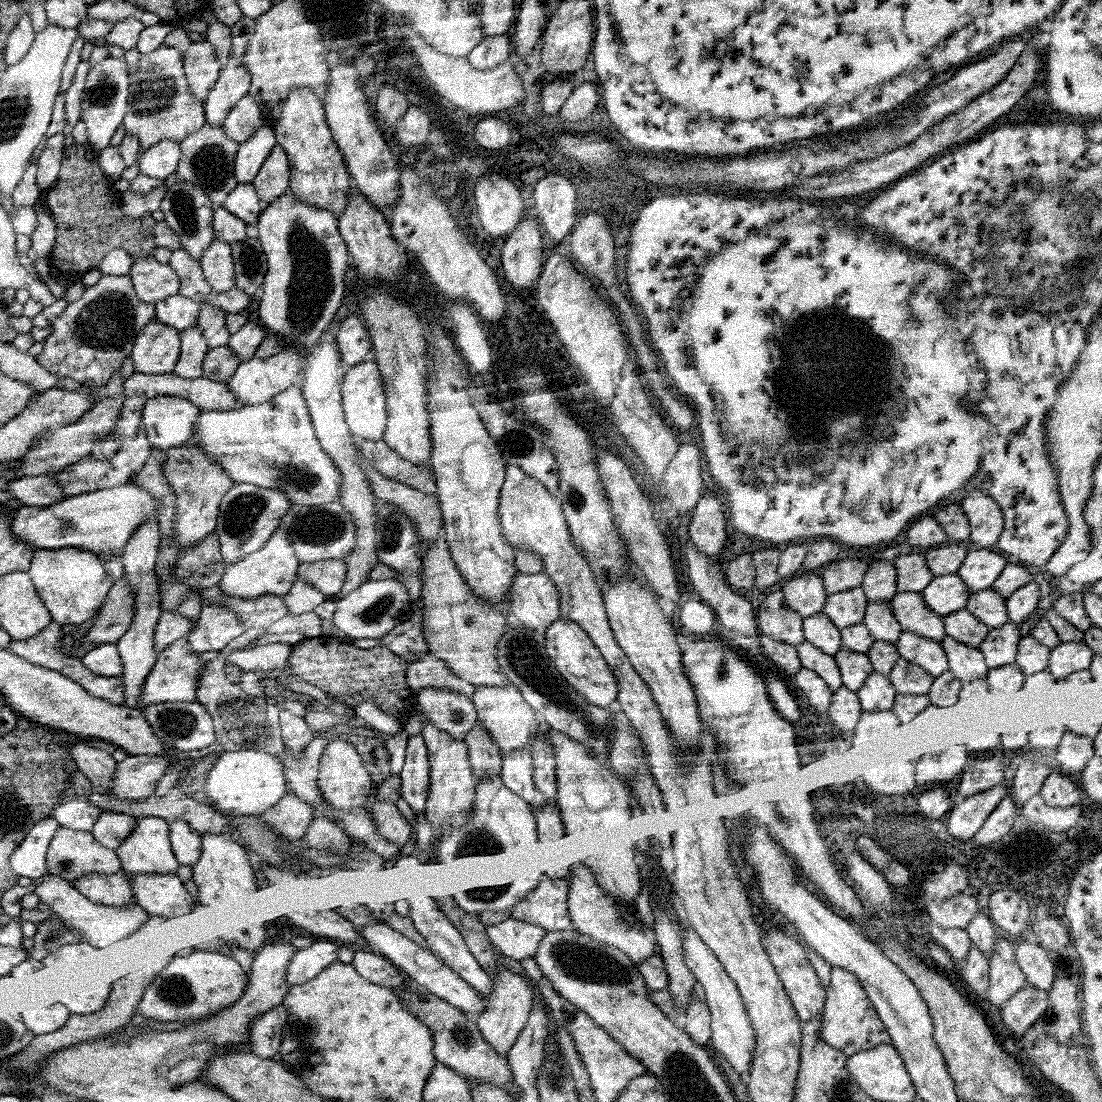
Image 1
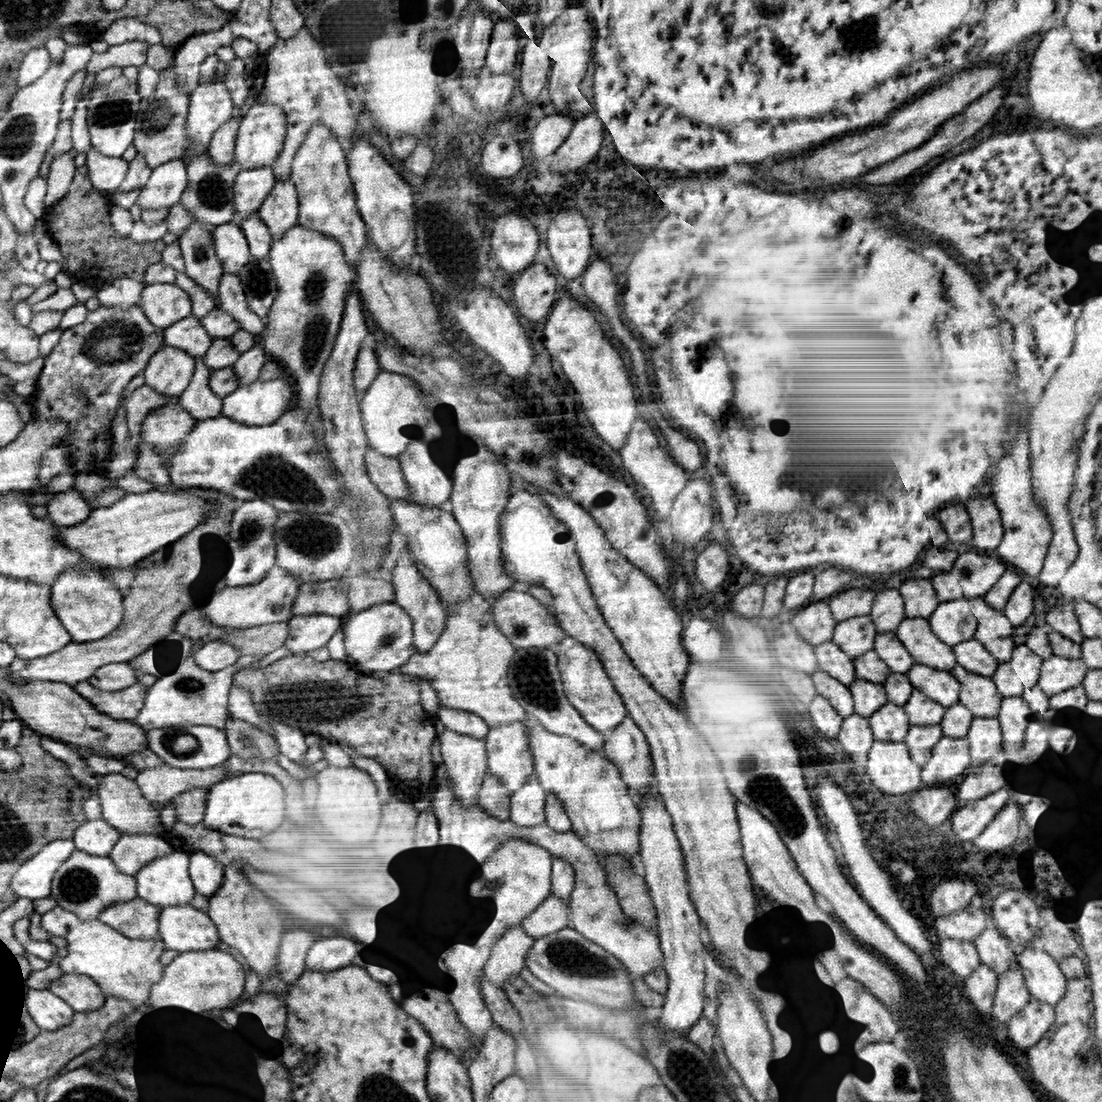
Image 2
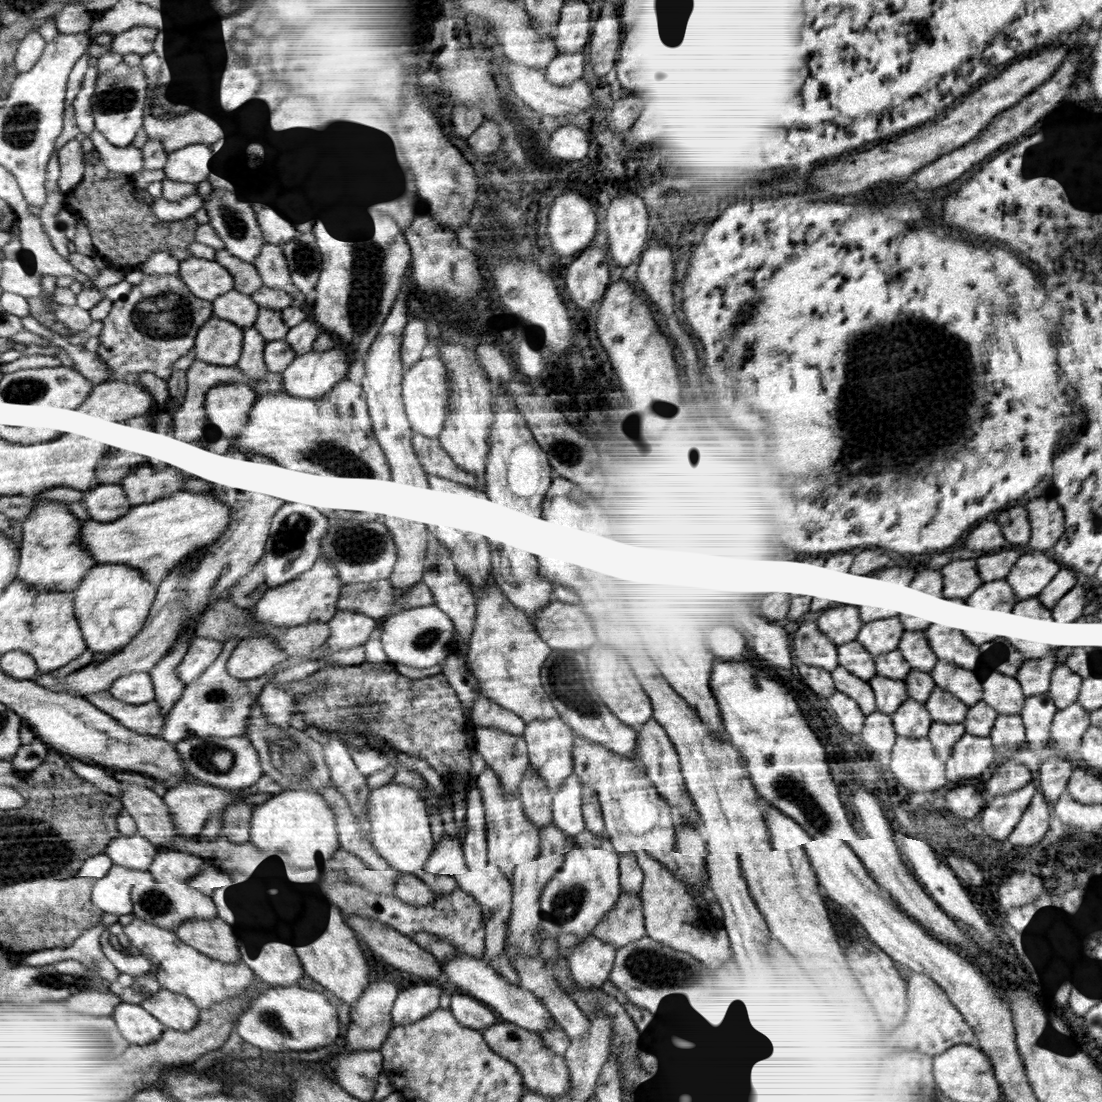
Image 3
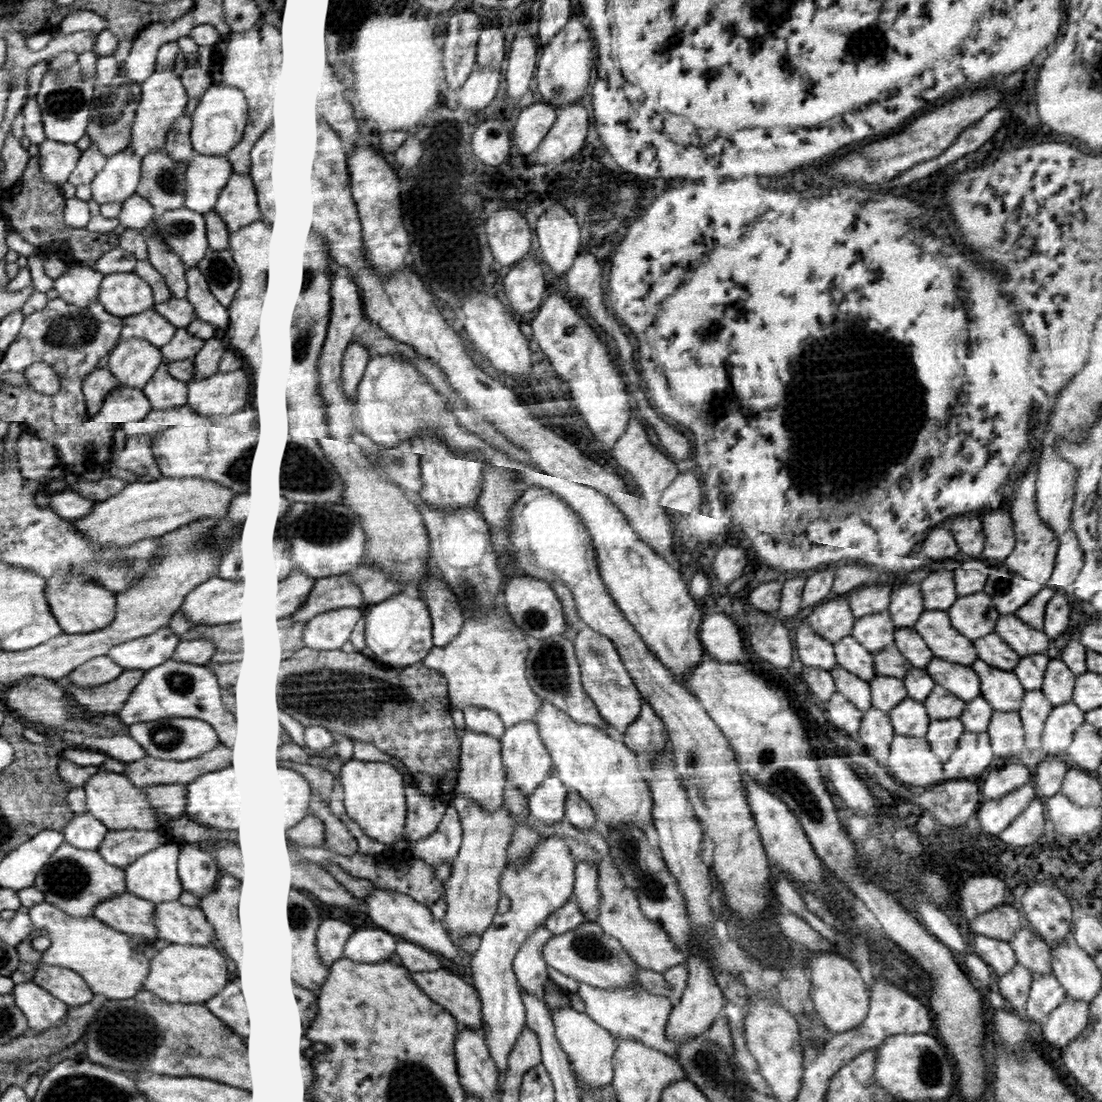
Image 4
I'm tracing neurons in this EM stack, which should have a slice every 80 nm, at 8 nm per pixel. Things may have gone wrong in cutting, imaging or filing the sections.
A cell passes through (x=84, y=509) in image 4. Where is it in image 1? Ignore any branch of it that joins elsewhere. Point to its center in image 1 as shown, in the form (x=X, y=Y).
(x=40, y=490)

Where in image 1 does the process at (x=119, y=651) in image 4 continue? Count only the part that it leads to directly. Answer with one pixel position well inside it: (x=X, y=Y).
(x=172, y=628)

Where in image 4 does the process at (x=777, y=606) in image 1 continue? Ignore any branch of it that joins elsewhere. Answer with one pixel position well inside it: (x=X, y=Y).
(x=814, y=651)

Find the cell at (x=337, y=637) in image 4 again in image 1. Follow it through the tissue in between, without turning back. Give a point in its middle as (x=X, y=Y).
(x=303, y=598)

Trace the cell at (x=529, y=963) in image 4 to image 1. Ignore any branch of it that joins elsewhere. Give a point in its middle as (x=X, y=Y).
(x=514, y=938)

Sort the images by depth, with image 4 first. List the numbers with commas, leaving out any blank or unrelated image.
4, 2, 3, 1

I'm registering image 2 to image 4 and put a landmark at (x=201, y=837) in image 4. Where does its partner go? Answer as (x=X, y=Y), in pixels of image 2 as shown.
(x=215, y=845)

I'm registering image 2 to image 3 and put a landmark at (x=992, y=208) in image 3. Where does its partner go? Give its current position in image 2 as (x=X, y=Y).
(x=928, y=212)

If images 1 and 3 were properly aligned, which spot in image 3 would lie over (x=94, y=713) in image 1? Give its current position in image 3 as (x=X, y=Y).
(x=125, y=744)

